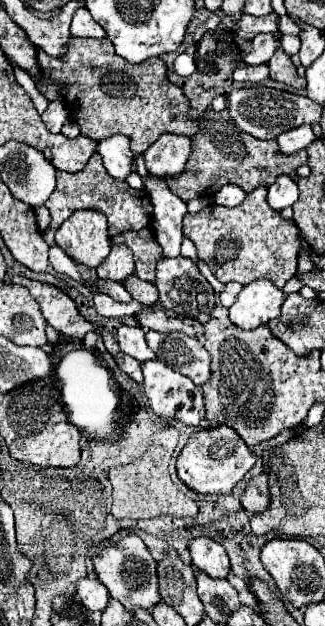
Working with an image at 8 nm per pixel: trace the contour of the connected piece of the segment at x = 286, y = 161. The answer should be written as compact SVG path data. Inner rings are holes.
M206 110L200 116L200 130L192 138L192 154L186 162L186 170L180 178L168 178L170 190L180 196L184 202L194 198L212 198L222 186L238 184L246 192L252 192L258 186L270 186L282 174L298 180L296 168L308 162L306 150L296 154L282 154L276 140L258 140L246 132L242 132L236 122L230 118L228 110L216 112Z

